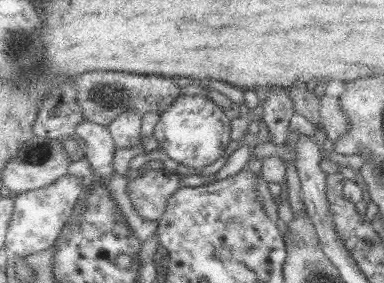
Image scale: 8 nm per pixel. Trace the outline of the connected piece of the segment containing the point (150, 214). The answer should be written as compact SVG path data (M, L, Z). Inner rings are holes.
M150 169L129 182L128 193L139 216L161 220L167 212L170 198L181 189L180 173L168 169Z

